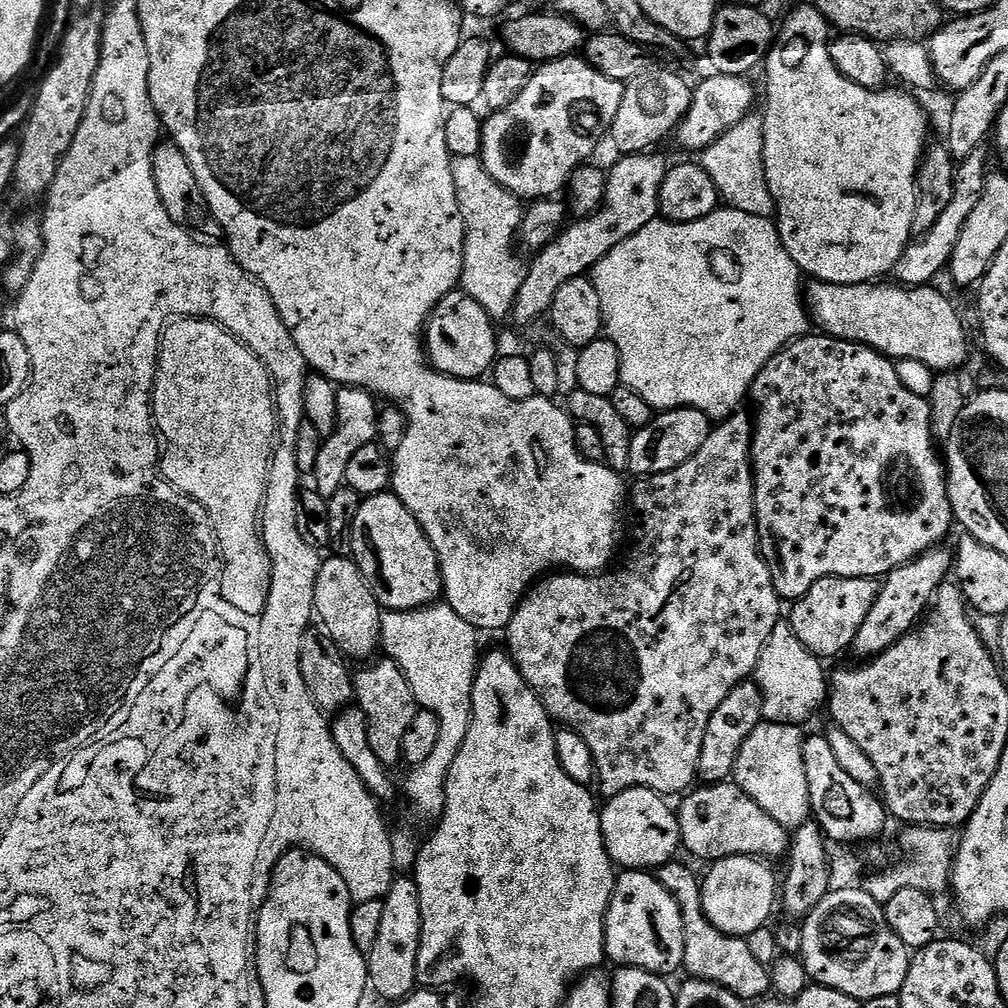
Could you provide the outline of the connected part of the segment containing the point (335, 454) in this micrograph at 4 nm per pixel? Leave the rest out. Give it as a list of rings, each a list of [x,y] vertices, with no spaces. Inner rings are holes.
[[[341,387],[337,391],[338,418],[334,434],[330,434],[321,443],[318,452],[318,462],[310,473],[311,479],[316,479],[314,490],[325,498],[337,494],[338,490],[345,487],[346,469],[354,459],[354,454],[362,450],[362,446],[373,443],[380,434],[380,408],[377,397],[362,388]]]

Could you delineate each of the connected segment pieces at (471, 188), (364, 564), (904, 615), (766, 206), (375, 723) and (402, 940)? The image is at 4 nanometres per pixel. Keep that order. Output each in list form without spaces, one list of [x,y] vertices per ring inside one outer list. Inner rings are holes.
[[[479,156],[453,159],[452,173],[458,206],[464,219],[464,269],[459,287],[467,296],[474,298],[474,302],[478,302],[494,322],[507,321],[516,305],[518,290],[522,290],[526,271],[525,261],[516,257],[525,205],[520,197],[490,178]]]
[[[391,491],[361,499],[352,526],[351,559],[368,579],[381,609],[409,612],[437,603],[444,590],[444,579],[434,546],[410,510]]]
[[[937,546],[925,556],[920,556],[912,563],[883,577],[874,606],[870,606],[870,614],[866,614],[866,622],[862,622],[852,643],[851,651],[853,653],[857,652],[858,655],[864,656],[860,658],[880,656],[921,623],[922,617],[929,611],[936,593],[940,591],[941,584],[949,579],[950,573],[953,571],[954,556],[949,549],[948,552],[946,549],[947,547]]]
[[[750,114],[726,134],[720,136],[709,148],[699,153],[698,162],[714,178],[720,199],[729,208],[737,208],[746,214],[758,214],[769,218],[776,215],[776,203],[770,194],[764,169],[764,121],[759,115]]]
[[[380,658],[361,668],[364,669],[354,676],[354,700],[368,719],[370,750],[374,750],[378,762],[392,770],[396,763],[401,763],[404,732],[410,730],[410,722],[414,722],[418,705],[402,670],[392,660]]]
[[[398,878],[384,897],[382,927],[378,930],[378,942],[374,950],[366,954],[368,983],[371,991],[384,1000],[399,1002],[417,991],[418,950],[424,937],[422,930],[422,906],[415,879]]]

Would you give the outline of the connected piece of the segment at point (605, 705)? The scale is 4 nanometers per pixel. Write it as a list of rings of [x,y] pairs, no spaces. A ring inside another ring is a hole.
[[[744,410],[737,411],[713,427],[702,450],[698,450],[694,458],[669,472],[637,479],[636,485],[630,488],[630,512],[636,515],[636,553],[625,562],[624,568],[617,572],[608,570],[603,574],[549,575],[525,595],[516,607],[512,621],[508,623],[506,648],[522,678],[526,678],[526,682],[535,690],[553,721],[560,723],[561,720],[564,723],[561,725],[577,732],[586,746],[590,746],[598,784],[600,780],[601,797],[611,798],[631,788],[649,788],[665,798],[687,793],[698,780],[702,742],[706,738],[706,726],[710,726],[710,718],[714,718],[714,710],[722,706],[726,694],[730,694],[734,686],[755,673],[762,658],[762,650],[770,634],[774,634],[774,626],[781,623],[782,601],[776,592],[770,566],[760,553],[760,529],[756,523],[756,481],[752,470],[753,429],[753,417],[749,413],[747,416]]]

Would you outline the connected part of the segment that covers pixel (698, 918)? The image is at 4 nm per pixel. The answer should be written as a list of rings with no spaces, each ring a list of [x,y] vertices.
[[[681,862],[663,864],[655,869],[654,875],[657,880],[670,890],[670,894],[678,902],[682,910],[682,922],[686,934],[686,950],[684,951],[683,971],[691,979],[714,982],[730,994],[745,1002],[759,1002],[772,992],[772,973],[769,965],[758,962],[754,953],[750,950],[747,939],[742,936],[731,936],[722,930],[718,930],[706,918],[706,910],[702,906],[702,880],[695,876],[686,865]]]

